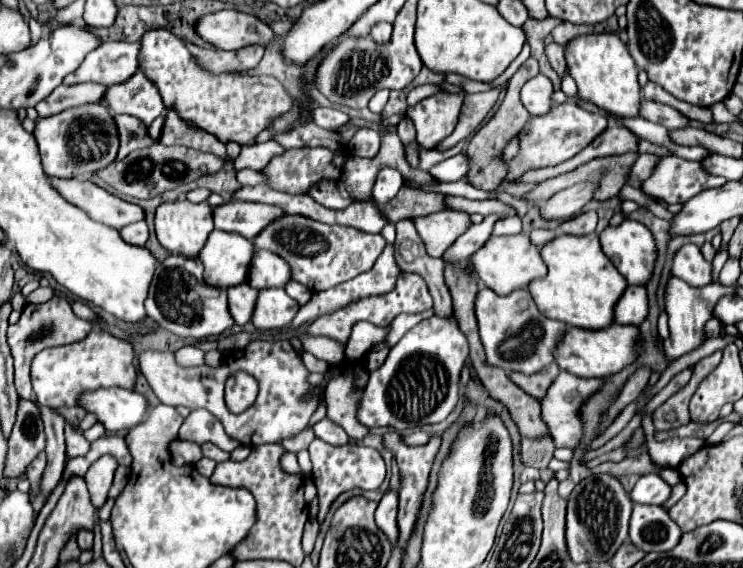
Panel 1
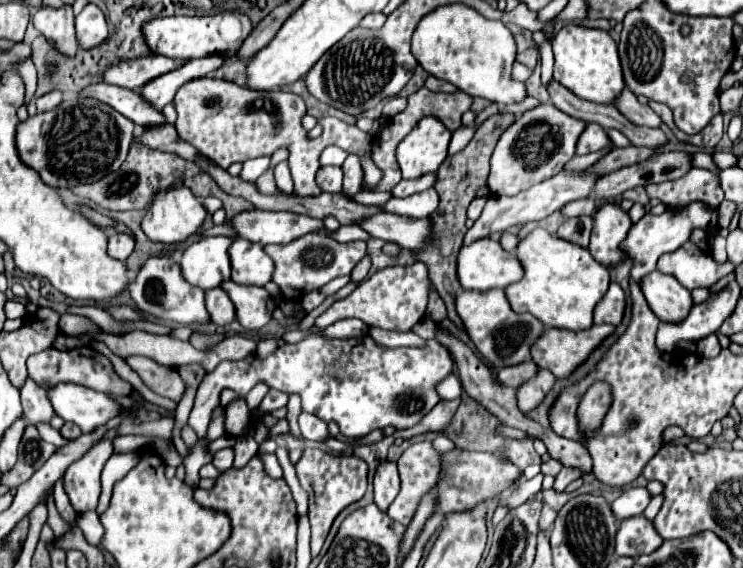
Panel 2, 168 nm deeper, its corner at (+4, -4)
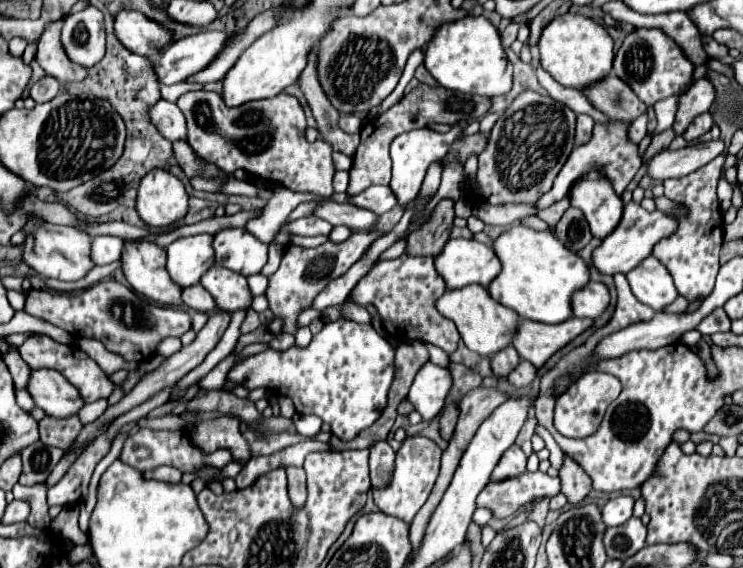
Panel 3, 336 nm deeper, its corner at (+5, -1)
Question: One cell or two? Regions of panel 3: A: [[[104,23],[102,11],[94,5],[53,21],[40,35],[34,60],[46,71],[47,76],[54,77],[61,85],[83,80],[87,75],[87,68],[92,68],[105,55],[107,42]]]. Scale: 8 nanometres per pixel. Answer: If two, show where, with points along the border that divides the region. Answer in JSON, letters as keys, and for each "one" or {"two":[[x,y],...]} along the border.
{"A":{"two":[[64,18],[60,32],[61,44],[66,55],[71,60],[86,68]]}}

